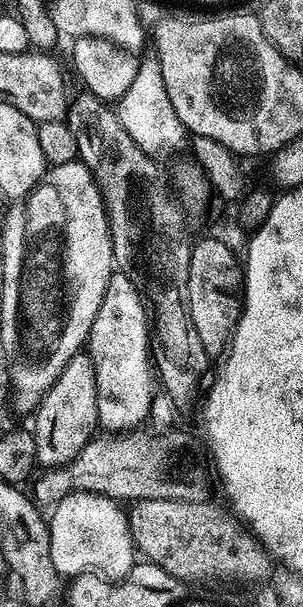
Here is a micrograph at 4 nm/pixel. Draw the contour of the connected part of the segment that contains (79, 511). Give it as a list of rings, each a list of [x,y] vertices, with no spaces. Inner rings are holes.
[[[91,492],[67,495],[50,513],[51,561],[64,578],[99,573],[107,581],[121,582],[131,574],[137,551],[129,532],[128,515],[116,501]]]

